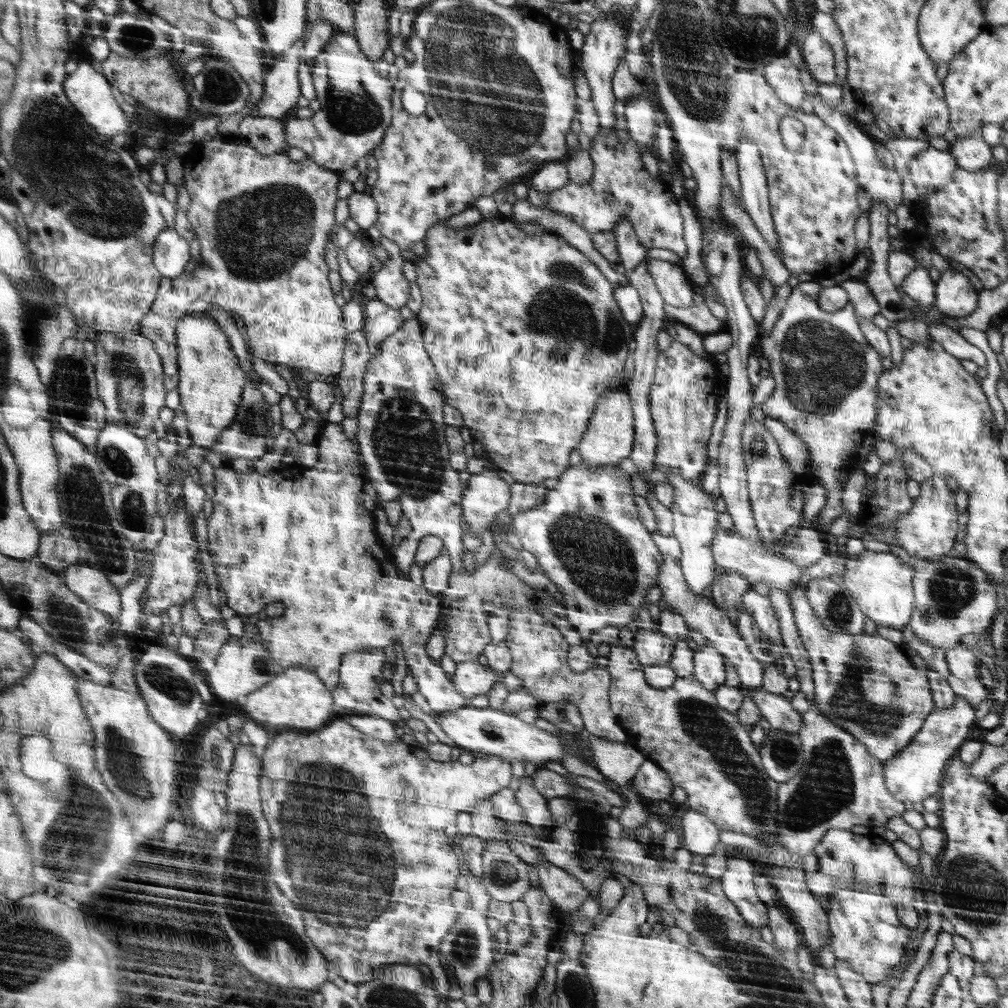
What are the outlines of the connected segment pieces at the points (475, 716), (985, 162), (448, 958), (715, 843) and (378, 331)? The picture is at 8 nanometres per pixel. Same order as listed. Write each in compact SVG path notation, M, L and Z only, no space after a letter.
M468 704L456 711L435 712L435 714L440 717L436 720L440 728L454 740L458 748L469 750L474 755L496 755L508 762L514 762L514 760L530 762L540 769L551 760L560 763L569 753L564 749L565 744L557 736L532 723L523 722L508 711L494 710L491 707L478 709Z
M980 135L961 137L952 144L948 151L955 156L960 168L968 172L986 169L994 160L990 146Z
M470 902L464 909L461 909L456 922L450 932L441 940L439 954L443 963L452 966L454 976L458 979L460 986L466 993L469 993L475 990L478 978L489 976L490 964L494 963L492 938L490 938L490 930L486 924L486 916L474 909Z
M695 810L682 812L681 830L684 834L682 846L694 854L717 854L722 843L716 825L702 813Z
M374 298L364 302L363 310L366 316L364 328L370 357L375 357L382 341L396 332L405 323L404 317L398 309L384 304L380 299Z

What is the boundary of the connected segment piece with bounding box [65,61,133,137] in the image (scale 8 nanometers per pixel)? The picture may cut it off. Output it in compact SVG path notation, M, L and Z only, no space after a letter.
M87 61L78 64L78 68L70 73L65 85L67 96L77 107L82 119L94 126L100 134L109 137L118 134L118 132L126 132L131 126L130 123L133 122L133 118L126 116L120 102L116 100L114 88L115 86L104 73L98 72L96 68L92 67L92 62Z

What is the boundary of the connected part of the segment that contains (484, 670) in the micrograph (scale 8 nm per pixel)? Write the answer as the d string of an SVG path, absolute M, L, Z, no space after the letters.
M460 661L451 681L456 690L470 701L477 695L488 696L494 684L502 678L503 674L496 674L488 665L484 666L478 661Z

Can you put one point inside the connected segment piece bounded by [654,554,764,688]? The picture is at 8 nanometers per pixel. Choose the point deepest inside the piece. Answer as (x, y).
(698, 614)

